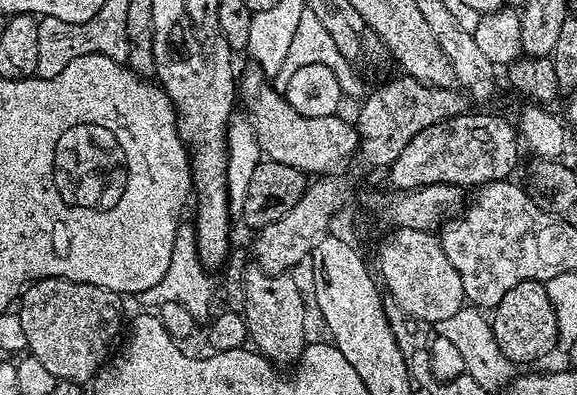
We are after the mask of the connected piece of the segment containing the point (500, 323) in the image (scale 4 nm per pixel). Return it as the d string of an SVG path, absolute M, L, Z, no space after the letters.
M543 282L515 284L515 288L506 292L503 300L492 307L491 323L499 348L514 364L537 362L540 358L547 357L552 352L553 345L559 341L555 308L547 296L547 288Z

